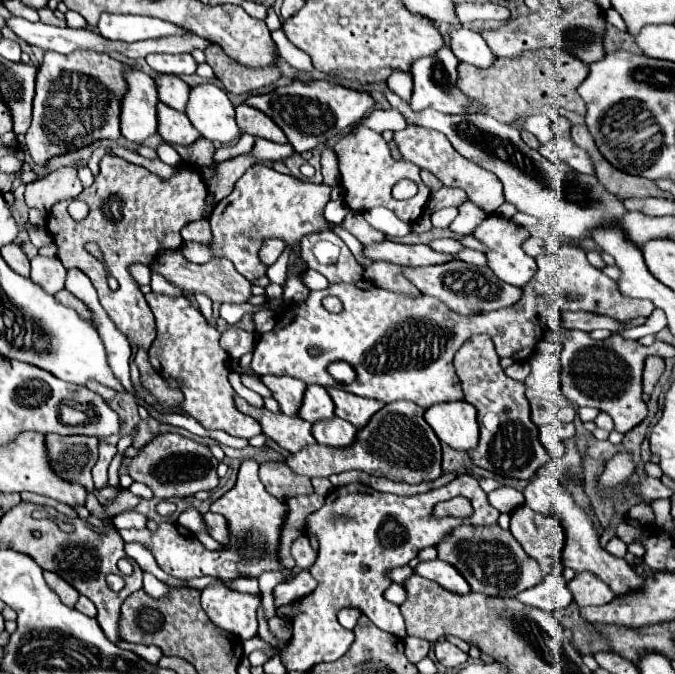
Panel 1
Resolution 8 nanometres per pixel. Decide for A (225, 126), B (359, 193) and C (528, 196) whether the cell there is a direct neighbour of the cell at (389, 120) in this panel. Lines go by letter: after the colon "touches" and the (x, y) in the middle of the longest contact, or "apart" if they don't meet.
A: apart
B: touches (366, 128)
C: touches (400, 113)

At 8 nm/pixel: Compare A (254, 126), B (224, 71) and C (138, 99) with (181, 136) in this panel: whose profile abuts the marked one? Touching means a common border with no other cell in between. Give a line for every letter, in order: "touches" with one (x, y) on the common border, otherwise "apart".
A: apart
B: apart
C: touches (157, 116)

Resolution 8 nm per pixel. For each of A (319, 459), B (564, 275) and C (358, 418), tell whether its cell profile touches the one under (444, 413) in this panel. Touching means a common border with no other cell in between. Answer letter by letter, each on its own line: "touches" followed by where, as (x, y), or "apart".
A: touches (431, 427)
B: touches (444, 402)
C: apart

